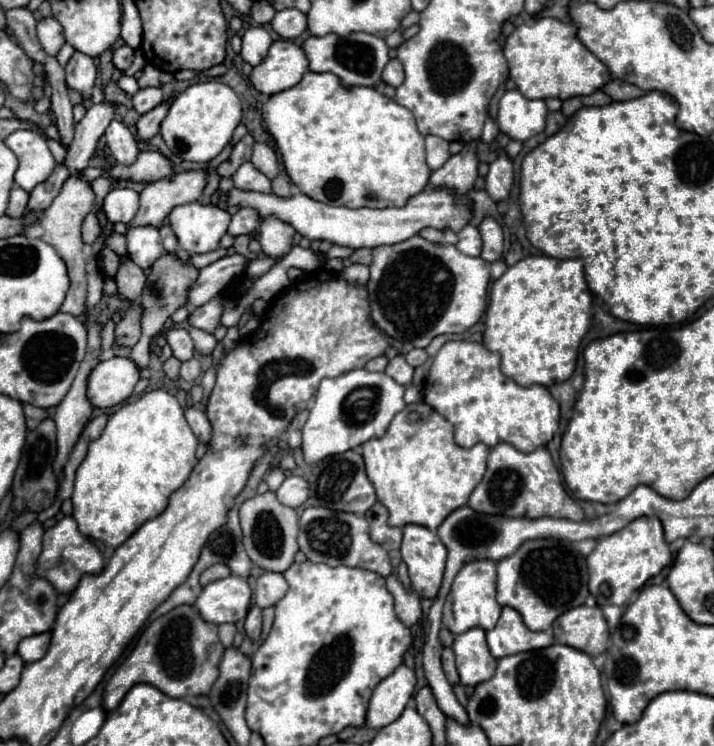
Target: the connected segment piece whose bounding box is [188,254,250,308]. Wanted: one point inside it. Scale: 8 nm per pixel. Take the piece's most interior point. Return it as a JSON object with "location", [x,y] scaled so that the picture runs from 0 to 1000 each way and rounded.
{"location":[298,374]}

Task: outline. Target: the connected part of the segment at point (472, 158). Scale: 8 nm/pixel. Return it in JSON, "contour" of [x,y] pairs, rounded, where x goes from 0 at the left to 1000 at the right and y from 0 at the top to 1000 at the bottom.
{"contour":[[[672,188],[653,190],[641,206],[636,206],[619,225],[608,228],[602,236],[605,252],[627,249],[639,260],[653,260],[669,236],[669,190]]]}

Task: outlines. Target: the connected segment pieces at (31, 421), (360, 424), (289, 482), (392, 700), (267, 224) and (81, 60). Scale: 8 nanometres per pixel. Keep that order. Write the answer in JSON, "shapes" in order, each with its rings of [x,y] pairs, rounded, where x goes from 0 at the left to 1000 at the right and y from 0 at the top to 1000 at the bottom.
{"shapes":[[[[34,542],[34,555],[36,555],[36,571],[39,571],[39,576],[48,576],[67,558],[67,550],[48,547],[45,542]]],[[[513,493],[482,499],[471,507],[454,507],[434,544],[431,566],[423,574],[423,603],[431,622],[457,611],[493,603],[513,590],[535,587],[549,560],[569,544],[566,517],[546,509],[541,499],[515,499]]],[[[409,635],[409,638],[403,638],[401,643],[398,643],[398,649],[389,654],[389,660],[387,660],[387,665],[389,665],[389,670],[395,673],[395,676],[401,676],[401,678],[406,678],[406,681],[417,681],[417,678],[423,678],[429,670],[431,670],[431,646],[423,641],[423,638],[415,638],[415,635]]],[[[569,890],[557,893],[543,909],[538,909],[524,922],[518,949],[513,957],[513,973],[529,979],[546,971],[546,965],[555,965],[569,949],[580,928],[580,920],[583,920],[580,898],[574,898]]],[[[375,290],[364,300],[364,327],[367,338],[378,346],[395,346],[409,332],[409,316],[412,306],[401,300],[398,295],[389,295],[387,290]]],[[[104,70],[104,75],[92,86],[92,113],[95,113],[95,118],[101,118],[101,121],[112,123],[118,131],[123,131],[126,123],[129,123],[132,107],[134,107],[132,78],[126,78],[115,70]]]]}

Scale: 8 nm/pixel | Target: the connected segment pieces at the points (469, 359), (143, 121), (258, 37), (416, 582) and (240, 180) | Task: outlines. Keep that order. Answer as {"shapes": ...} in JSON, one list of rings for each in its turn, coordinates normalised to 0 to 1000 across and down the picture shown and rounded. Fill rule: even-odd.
{"shapes":[[[[625,458],[616,472],[608,477],[599,509],[594,515],[594,539],[605,544],[611,552],[625,558],[639,576],[639,595],[647,601],[661,601],[664,595],[675,592],[681,598],[695,595],[717,595],[728,606],[748,606],[756,598],[765,598],[782,576],[784,563],[784,544],[770,531],[768,520],[762,517],[742,517],[731,520],[720,509],[709,507],[700,499],[700,477],[686,472],[669,458]]],[[[241,134],[224,139],[224,142],[218,142],[216,147],[210,147],[210,150],[204,150],[204,153],[196,155],[196,161],[190,164],[190,174],[193,174],[193,185],[196,185],[196,188],[213,188],[213,185],[221,180],[224,166],[227,166],[232,150],[235,150],[238,137],[241,137]]],[[[350,35],[339,48],[339,70],[336,72],[350,88],[361,88],[373,78],[378,59],[381,59],[381,51],[367,35]]],[[[585,702],[566,705],[563,751],[571,759],[577,791],[588,802],[611,802],[625,756],[625,732],[613,724],[613,716]]],[[[350,217],[339,220],[339,225],[333,225],[325,241],[328,241],[328,252],[342,255],[342,257],[381,257],[378,239],[361,231]]]]}

